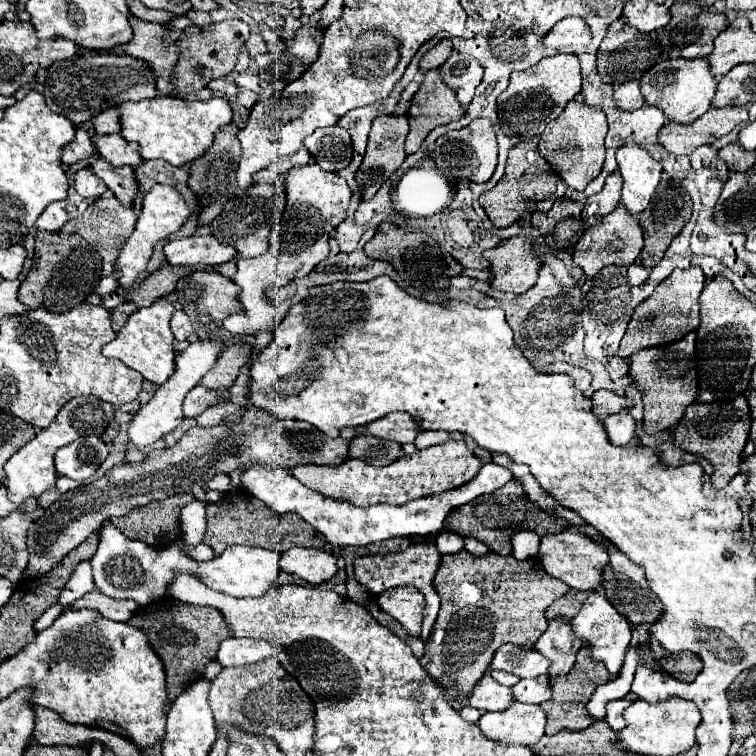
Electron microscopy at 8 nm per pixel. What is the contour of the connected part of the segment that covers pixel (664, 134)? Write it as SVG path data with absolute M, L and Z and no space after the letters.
M711 108L707 114L695 122L683 126L667 122L657 136L657 144L671 154L691 154L703 144L713 144L713 140L727 136L735 126L747 122L747 108Z

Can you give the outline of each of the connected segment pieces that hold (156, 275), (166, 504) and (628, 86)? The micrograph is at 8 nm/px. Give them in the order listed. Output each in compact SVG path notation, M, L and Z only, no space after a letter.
M165 264L161 270L153 272L151 276L147 276L139 288L131 290L127 300L137 304L139 308L141 306L151 306L157 298L163 298L163 296L169 296L175 286L177 286L177 280L187 276L187 274L193 274L195 270L203 270L199 266L193 266L193 268L183 268L183 266L169 266Z
M177 494L151 502L143 508L135 508L125 516L111 518L111 524L117 526L129 540L139 540L151 548L163 550L181 538L179 510L193 500L193 494Z
M625 82L621 84L615 94L615 106L619 106L619 110L637 110L641 108L645 102L643 102L643 96L639 92L639 82Z

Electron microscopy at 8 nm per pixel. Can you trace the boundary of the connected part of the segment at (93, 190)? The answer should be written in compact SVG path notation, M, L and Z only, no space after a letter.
M91 168L77 170L73 176L73 182L75 182L75 190L87 200L97 200L107 192L105 182L99 180L99 176Z

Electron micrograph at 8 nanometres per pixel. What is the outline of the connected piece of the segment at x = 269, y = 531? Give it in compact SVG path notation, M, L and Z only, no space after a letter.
M245 490L239 492L239 496L225 496L223 500L215 504L207 504L207 532L203 536L203 542L215 550L215 556L219 556L225 548L233 544L243 544L243 546L259 546L267 548L273 552L285 552L293 546L311 546L315 530L301 520L297 514L285 514L277 516L273 514L261 500L253 498Z

